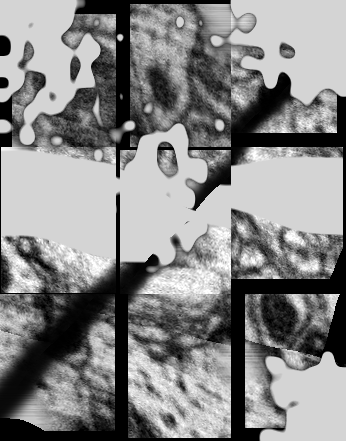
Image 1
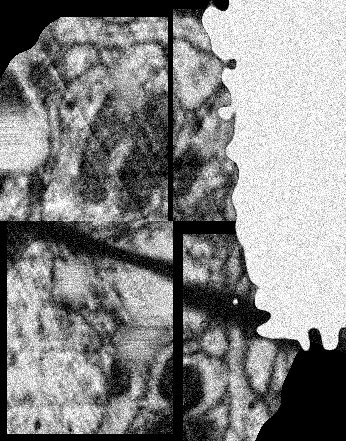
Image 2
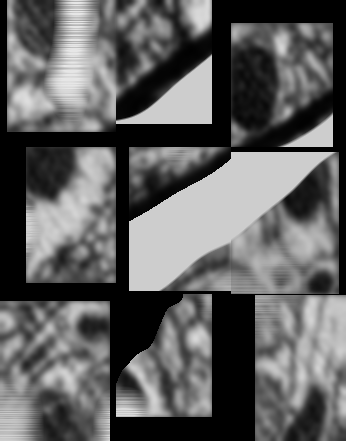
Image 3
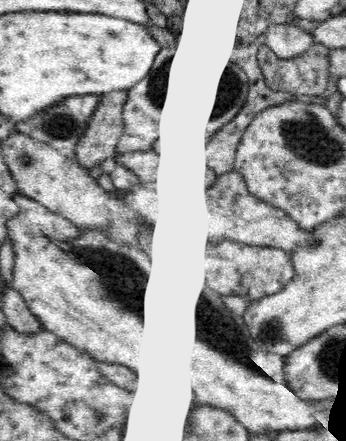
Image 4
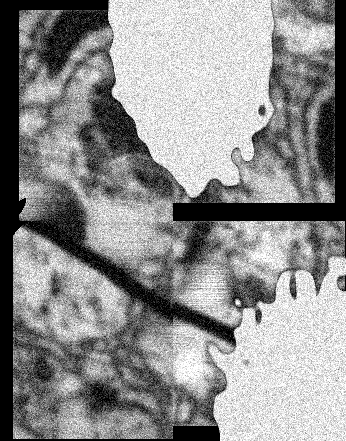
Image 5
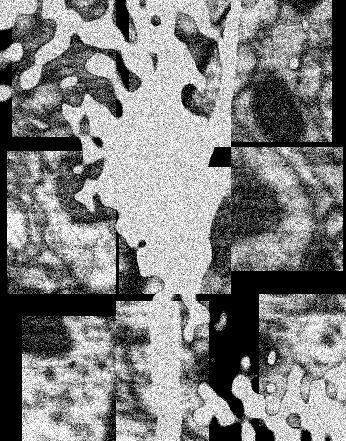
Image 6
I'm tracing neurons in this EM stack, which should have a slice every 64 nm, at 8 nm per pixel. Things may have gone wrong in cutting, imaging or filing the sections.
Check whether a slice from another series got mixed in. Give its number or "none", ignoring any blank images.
4

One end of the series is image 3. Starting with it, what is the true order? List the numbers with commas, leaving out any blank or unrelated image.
3, 5, 2, 1, 6

